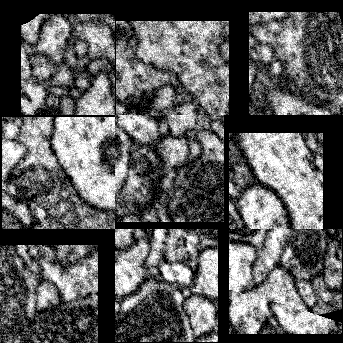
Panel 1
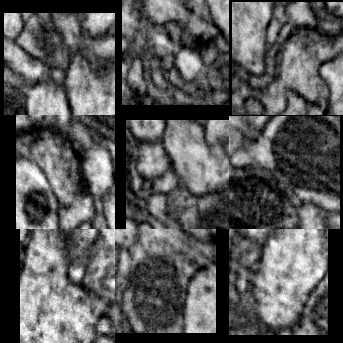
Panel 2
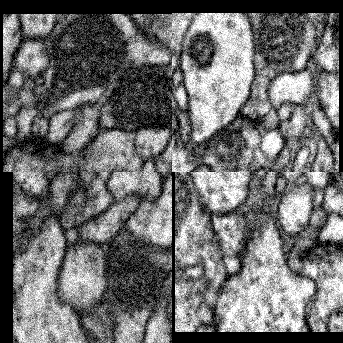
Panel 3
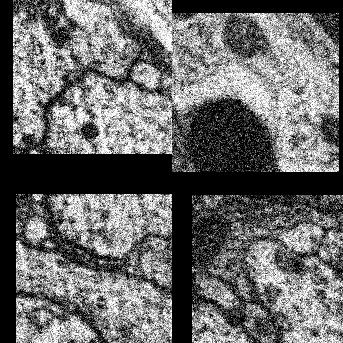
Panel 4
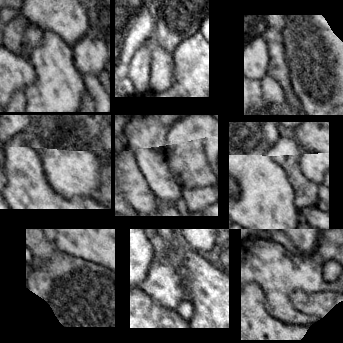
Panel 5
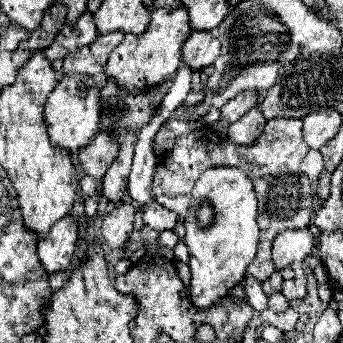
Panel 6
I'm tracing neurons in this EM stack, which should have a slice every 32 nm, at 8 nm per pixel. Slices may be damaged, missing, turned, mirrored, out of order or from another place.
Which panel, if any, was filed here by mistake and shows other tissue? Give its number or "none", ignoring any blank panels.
4

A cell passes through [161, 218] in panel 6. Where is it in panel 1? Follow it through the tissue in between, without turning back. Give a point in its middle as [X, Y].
[142, 128]

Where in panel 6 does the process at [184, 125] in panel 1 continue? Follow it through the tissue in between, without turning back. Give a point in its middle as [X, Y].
[117, 226]

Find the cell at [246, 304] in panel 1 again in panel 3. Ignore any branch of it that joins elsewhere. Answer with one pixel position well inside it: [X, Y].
[163, 223]

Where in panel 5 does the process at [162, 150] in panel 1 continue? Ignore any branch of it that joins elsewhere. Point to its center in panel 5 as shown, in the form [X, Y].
[155, 165]

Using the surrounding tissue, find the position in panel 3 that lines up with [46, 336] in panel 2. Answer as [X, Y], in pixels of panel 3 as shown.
[262, 326]

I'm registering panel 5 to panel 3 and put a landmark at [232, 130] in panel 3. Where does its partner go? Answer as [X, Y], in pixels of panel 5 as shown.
[302, 226]

